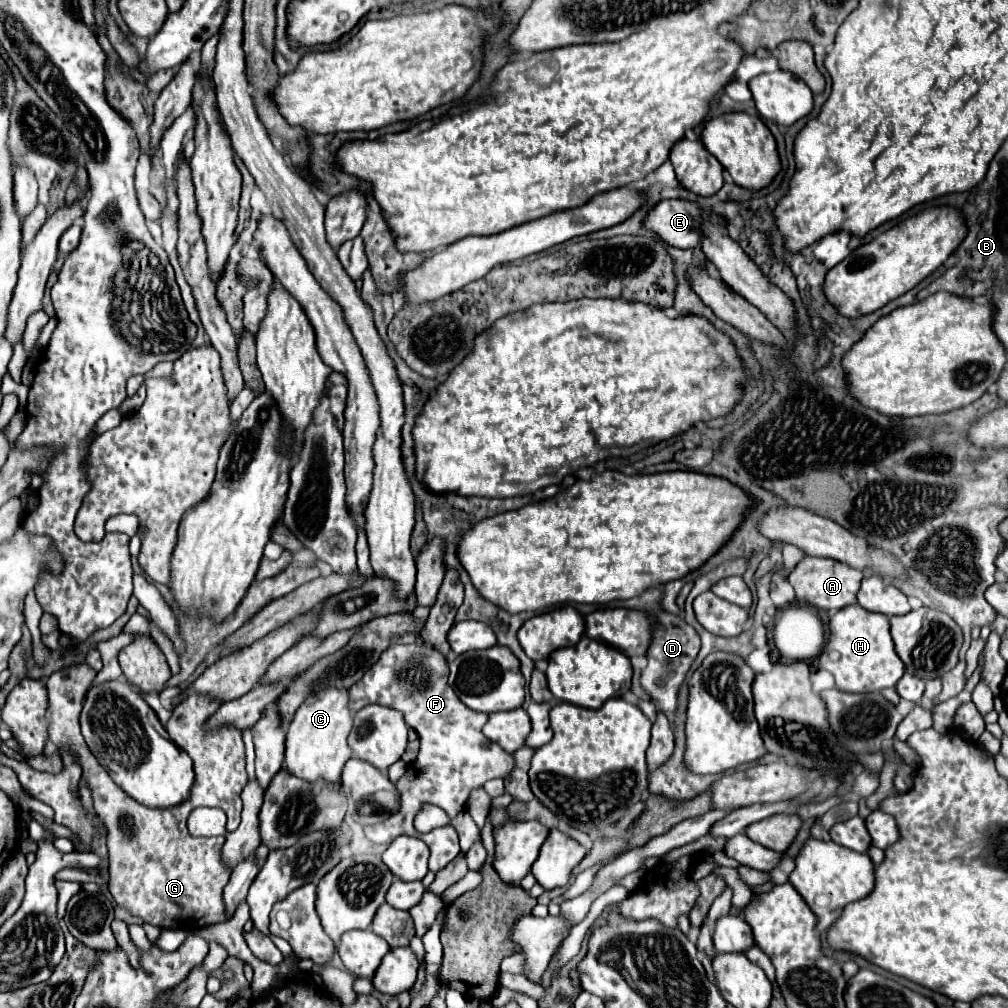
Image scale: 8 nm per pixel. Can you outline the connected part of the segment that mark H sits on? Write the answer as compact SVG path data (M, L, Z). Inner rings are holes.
M848 605L830 617L830 639L818 657L820 667L830 671L836 687L848 693L872 693L894 687L904 675L904 663L894 651L888 617L870 613L860 605Z

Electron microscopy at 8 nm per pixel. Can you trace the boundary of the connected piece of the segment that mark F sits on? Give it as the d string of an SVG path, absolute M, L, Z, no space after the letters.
M394 643L388 647L388 651L384 651L384 655L380 655L380 659L364 673L364 679L354 683L350 689L350 707L354 713L370 703L402 711L408 727L420 735L420 753L406 769L406 775L402 775L402 779L396 783L400 793L400 809L378 825L366 825L364 833L370 841L382 845L390 845L400 835L424 841L430 849L428 869L440 871L460 853L458 833L452 825L438 827L430 833L418 833L412 825L414 815L420 811L422 803L428 801L444 809L446 815L454 819L464 809L474 787L480 787L496 777L504 779L512 773L514 757L484 737L482 727L488 721L488 715L468 709L456 697L448 685L446 657L428 643Z

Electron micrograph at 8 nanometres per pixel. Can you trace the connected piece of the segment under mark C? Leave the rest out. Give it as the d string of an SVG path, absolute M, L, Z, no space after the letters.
M324 687L306 699L288 725L286 733L286 769L306 779L308 783L316 779L326 779L328 783L340 783L340 773L346 761L352 757L352 749L346 737L352 729L352 713L348 709L348 691L336 691L336 687Z

